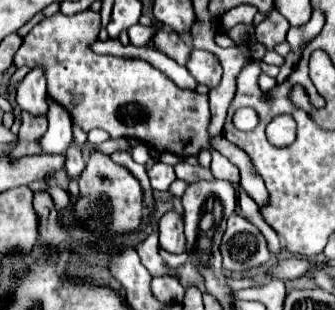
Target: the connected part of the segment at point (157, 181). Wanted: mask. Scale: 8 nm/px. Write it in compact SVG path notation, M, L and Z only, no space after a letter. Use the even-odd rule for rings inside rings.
M157 162L153 168L147 170L149 174L149 180L151 180L151 186L153 190L169 190L171 182L175 180L175 172L173 172L173 166L169 164L163 164L163 162Z

